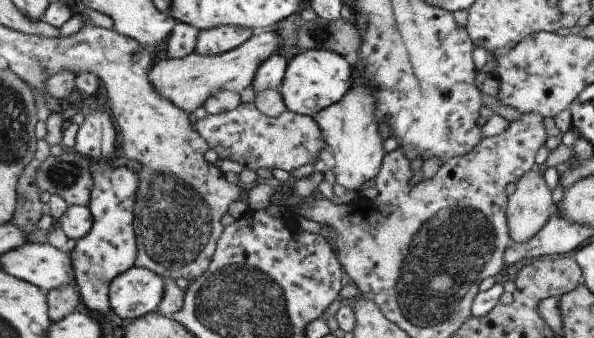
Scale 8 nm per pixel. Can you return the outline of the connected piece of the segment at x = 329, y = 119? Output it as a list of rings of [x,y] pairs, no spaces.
[[[357,74],[357,86],[353,86],[353,90],[349,90],[343,100],[313,116],[313,120],[322,130],[326,148],[335,155],[336,165],[333,172],[337,176],[341,194],[346,199],[360,198],[363,184],[379,176],[379,170],[383,168],[383,158],[387,154],[383,148],[385,140],[381,139],[379,124],[375,120],[375,98],[371,90],[361,82],[361,76]]]

